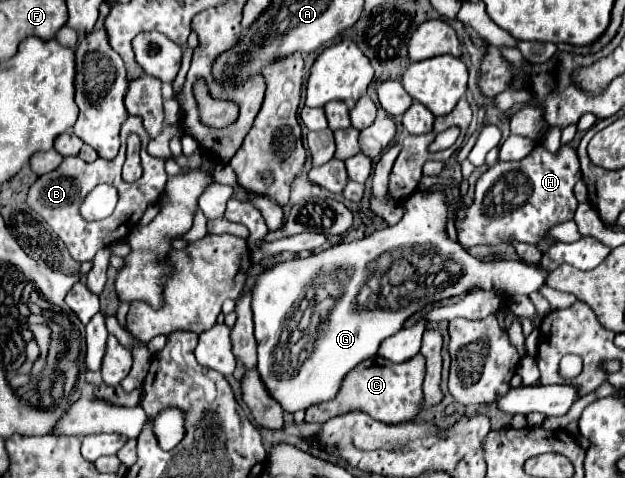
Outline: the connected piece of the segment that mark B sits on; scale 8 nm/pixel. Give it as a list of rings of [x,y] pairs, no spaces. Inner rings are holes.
[[[130,117],[124,125],[122,125],[122,147],[120,153],[114,161],[106,161],[106,159],[96,159],[94,163],[84,163],[80,157],[66,157],[62,161],[62,165],[52,171],[46,173],[42,177],[36,179],[36,183],[30,187],[28,191],[28,205],[46,219],[46,223],[52,227],[52,231],[62,237],[62,241],[66,243],[70,255],[84,263],[84,261],[92,261],[92,257],[96,255],[96,251],[100,247],[110,245],[116,239],[126,237],[134,225],[140,221],[140,217],[144,215],[148,205],[154,205],[166,185],[165,164],[167,159],[150,157],[146,151],[148,145],[148,133],[142,127],[142,119],[140,117]],[[130,131],[142,131],[142,167],[144,167],[144,175],[142,179],[138,179],[136,183],[126,183],[122,179],[122,163],[124,163],[124,153],[126,153],[126,137],[130,135]],[[100,183],[112,183],[118,193],[120,193],[120,201],[114,209],[114,213],[98,223],[86,223],[80,215],[78,215],[78,207],[82,203],[82,199],[86,197],[88,191],[92,191],[92,187],[100,185]]]

